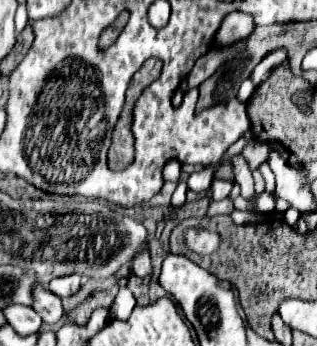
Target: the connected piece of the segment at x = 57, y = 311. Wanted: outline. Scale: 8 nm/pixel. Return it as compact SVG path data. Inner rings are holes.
M38 281L32 289L32 309L46 321L46 323L56 323L64 309L62 309L62 303L60 303L60 297L56 297L54 293L50 293L48 289L44 289Z

